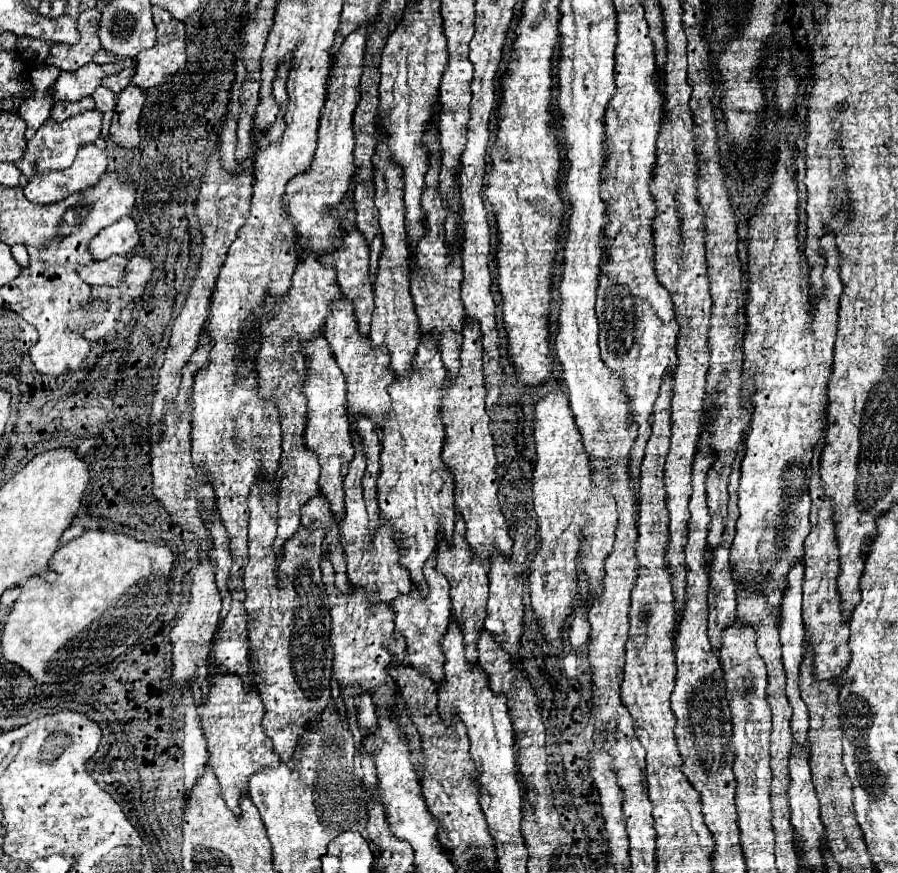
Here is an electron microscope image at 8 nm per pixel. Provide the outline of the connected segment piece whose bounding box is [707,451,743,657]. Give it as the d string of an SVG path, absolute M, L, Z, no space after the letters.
M743 451L737 455L737 461L733 465L733 473L731 473L731 481L729 481L729 493L731 493L731 499L729 499L729 517L727 517L727 529L723 533L723 545L719 545L715 551L713 551L713 559L711 559L711 565L709 565L709 577L711 577L711 583L709 583L709 643L713 647L713 653L719 657L719 649L721 649L721 633L731 627L735 623L735 591L737 591L737 585L733 581L733 573L731 573L731 563L729 563L729 549L731 549L731 541L733 541L733 535L735 535L735 521L739 517L739 511L737 511L737 487L739 487L739 461L741 461L741 455Z

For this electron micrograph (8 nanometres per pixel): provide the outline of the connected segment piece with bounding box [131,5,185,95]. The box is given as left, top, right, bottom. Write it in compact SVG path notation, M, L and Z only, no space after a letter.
M157 5L153 7L153 19L155 19L155 27L157 27L157 43L153 49L141 51L135 57L137 71L131 77L131 83L137 85L139 89L143 89L145 95L155 85L161 85L161 81L165 81L165 77L169 77L169 73L177 73L177 69L181 69L181 65L185 65L185 21L177 21L169 11L157 7Z

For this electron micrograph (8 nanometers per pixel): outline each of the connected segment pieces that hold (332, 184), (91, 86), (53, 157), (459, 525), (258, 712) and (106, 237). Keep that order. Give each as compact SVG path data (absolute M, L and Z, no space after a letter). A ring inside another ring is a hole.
M367 27L357 29L351 33L337 59L333 61L329 85L327 85L327 99L321 111L319 121L319 141L313 163L307 173L291 179L285 193L285 205L289 207L289 215L297 221L297 235L307 239L307 249L323 255L333 251L339 245L339 219L325 213L325 207L339 205L353 187L353 151L355 151L355 137L353 137L353 113L359 101L359 79L363 73L363 53L367 41Z
M123 59L119 63L107 63L107 65L89 63L89 65L83 65L79 71L61 73L53 85L53 99L55 101L79 101L83 97L89 97L101 85L103 77L113 75L129 65L133 65L133 61Z
M85 111L85 113L71 117L69 121L63 121L63 123L47 121L45 125L41 125L41 129L27 143L27 149L21 157L21 161L17 163L17 167L21 169L21 173L25 177L33 177L37 173L49 171L49 169L65 169L73 163L77 149L85 141L95 141L101 135L101 127L103 127L103 119L101 119L101 113L97 113L97 111Z
M457 519L455 523L455 535L453 535L453 549L449 545L441 545L437 549L437 571L447 577L451 583L451 601L453 601L453 617L465 637L465 657L469 665L477 665L477 639L483 629L483 619L487 617L487 595L489 595L489 585L487 585L487 567L481 565L481 559L473 557L473 551L469 549L465 541L465 523Z
M215 673L211 681L213 685L209 687L209 695L205 697L205 701L197 683L193 685L193 699L197 705L197 713L199 713L199 725L207 741L209 765L221 785L221 793L229 809L235 815L239 815L241 813L239 801L243 795L249 793L249 777L261 771L263 767L273 769L281 761L273 753L273 745L269 737L263 733L263 725L261 725L263 705L261 705L261 697L255 685L251 685L251 689L245 691L241 677L223 675L223 673Z
M123 217L117 223L101 229L89 243L89 253L95 259L107 259L111 255L127 255L139 245L137 223L131 217Z

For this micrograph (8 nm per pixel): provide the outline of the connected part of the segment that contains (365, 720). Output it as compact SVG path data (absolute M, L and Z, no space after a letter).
M363 693L363 697L359 697L361 701L361 711L359 711L359 727L363 729L375 729L375 705L369 697L369 693Z

